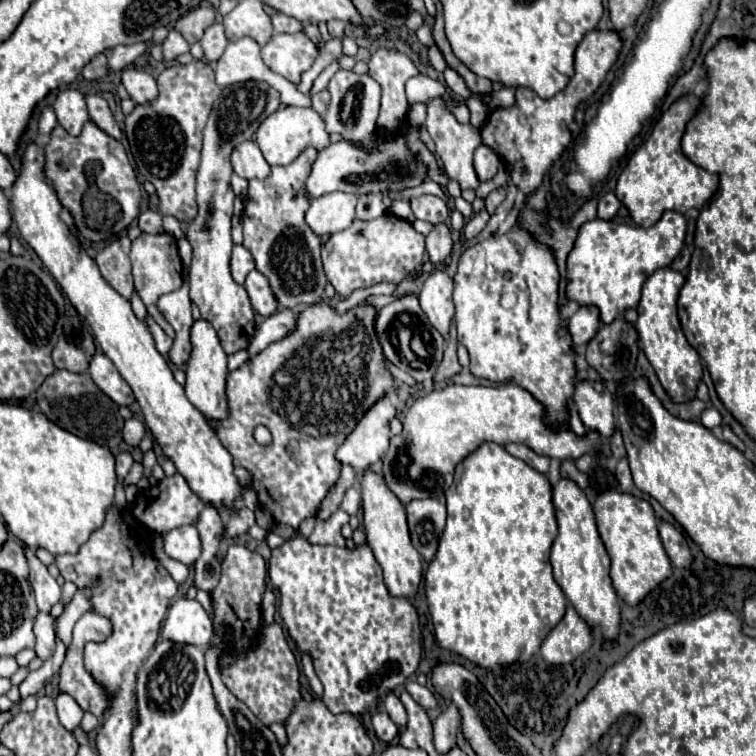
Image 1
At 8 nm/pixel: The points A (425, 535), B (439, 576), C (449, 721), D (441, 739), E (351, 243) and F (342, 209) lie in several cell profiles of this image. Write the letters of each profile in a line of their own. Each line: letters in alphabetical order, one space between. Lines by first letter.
A
B
C D
E
F

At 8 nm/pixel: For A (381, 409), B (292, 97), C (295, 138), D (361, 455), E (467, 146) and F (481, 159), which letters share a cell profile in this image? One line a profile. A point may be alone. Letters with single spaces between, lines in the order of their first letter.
A D
B
C
E
F

